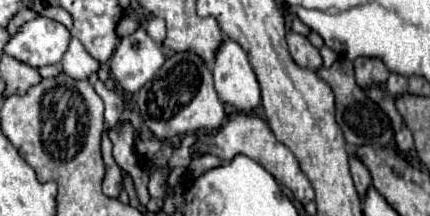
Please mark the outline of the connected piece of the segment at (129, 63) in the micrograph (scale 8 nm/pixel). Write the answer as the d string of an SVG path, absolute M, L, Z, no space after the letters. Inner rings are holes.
M139 29L133 35L121 37L111 57L111 75L127 93L137 93L163 63L163 49L147 35L147 31Z

